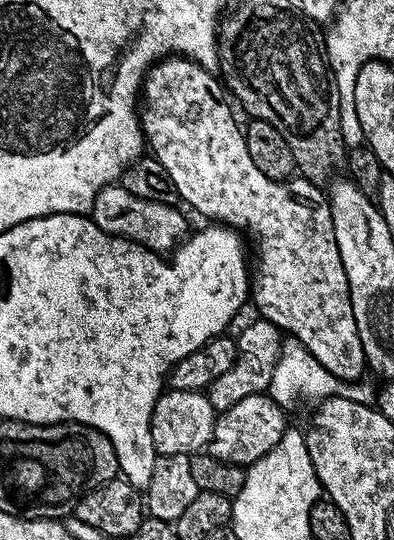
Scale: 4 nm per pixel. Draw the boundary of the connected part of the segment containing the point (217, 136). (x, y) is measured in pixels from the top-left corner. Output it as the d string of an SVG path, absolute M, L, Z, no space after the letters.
M173 54L165 59L156 61L155 64L152 65L151 68L148 70L147 76L144 77L144 82L142 85L142 99L139 101L138 104L138 115L140 117L140 126L144 129L144 138L147 144L147 147L150 149L151 155L155 156L158 162L162 162L162 166L166 166L167 172L170 174L170 178L174 182L174 186L178 190L178 194L180 195L180 200L183 203L188 203L190 207L193 208L196 212L201 212L204 216L209 216L209 221L212 222L223 222L227 227L234 228L239 230L241 233L246 234L248 232L247 239L250 241L252 239L252 244L256 247L256 260L254 256L254 283L251 285L250 288L250 300L251 303L254 305L256 303L256 308L261 317L265 320L269 320L276 328L280 329L281 333L287 334L289 337L296 339L298 342L302 344L326 368L326 370L330 371L331 374L336 375L340 380L345 381L359 381L361 377L365 375L366 372L366 365L364 362L364 351L362 350L362 338L358 338L358 326L354 322L354 310L352 309L352 303L350 302L350 286L348 285L348 279L346 278L346 270L342 266L342 254L338 250L338 242L336 241L336 235L334 234L334 222L332 221L332 205L330 203L329 197L326 195L325 189L321 187L319 184L313 184L312 181L306 180L303 178L289 178L285 181L283 180L271 180L270 178L266 178L266 174L262 174L262 170L258 170L258 166L254 166L254 162L250 158L250 150L246 150L246 142L244 141L244 133L242 131L241 125L238 123L236 125L236 116L232 113L233 105L229 103L227 104L226 101L223 100L220 95L225 95L226 88L223 83L215 75L212 77L213 73L209 71L209 69L204 68L201 64L197 64L195 60L187 59L179 54Z

